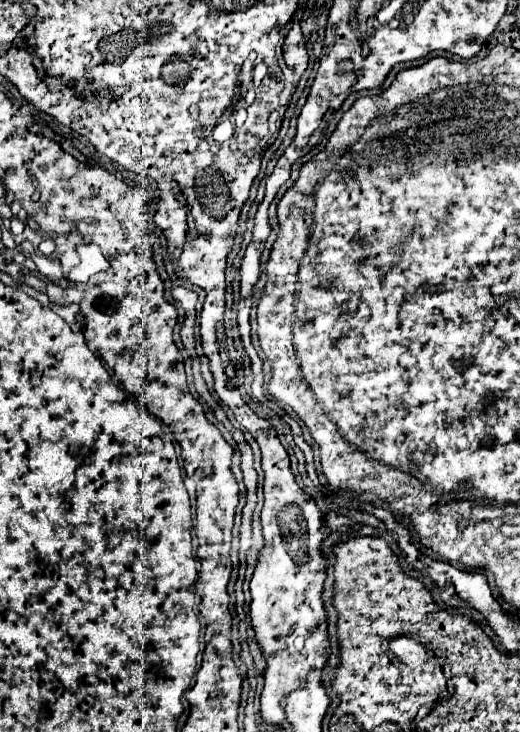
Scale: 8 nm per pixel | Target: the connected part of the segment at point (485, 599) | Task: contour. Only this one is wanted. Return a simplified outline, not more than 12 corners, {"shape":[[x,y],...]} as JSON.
{"shape":[[449,570],[449,584],[471,604],[497,606],[481,574]]}

